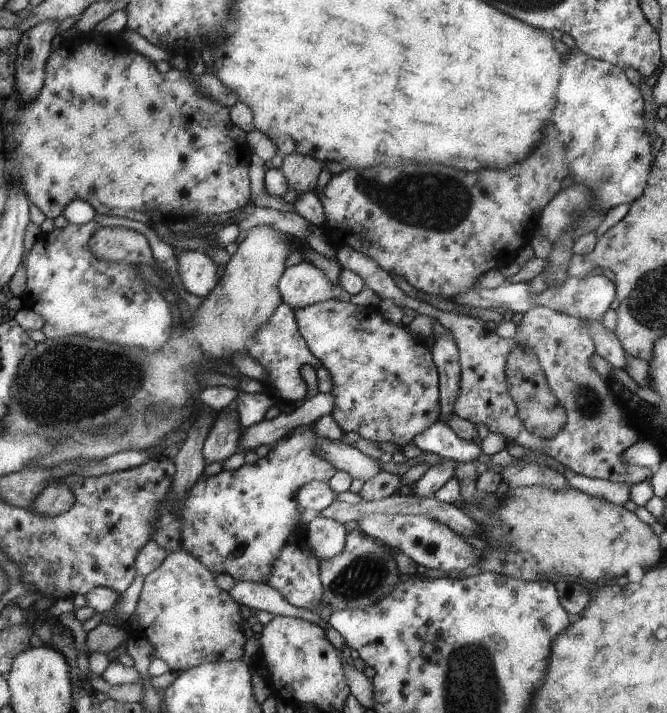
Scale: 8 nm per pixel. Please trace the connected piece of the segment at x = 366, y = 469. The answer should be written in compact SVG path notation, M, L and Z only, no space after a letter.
M321 438L317 448L321 457L335 465L338 470L346 471L353 479L366 482L382 471L376 459L341 440Z

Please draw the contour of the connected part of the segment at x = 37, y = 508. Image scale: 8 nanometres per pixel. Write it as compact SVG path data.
M54 482L48 485L33 502L33 510L38 515L48 517L67 513L78 502L76 493L67 485Z

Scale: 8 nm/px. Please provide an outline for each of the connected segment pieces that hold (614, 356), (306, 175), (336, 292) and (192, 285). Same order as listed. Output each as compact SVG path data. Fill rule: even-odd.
M587 321L588 328L591 329L595 339L595 348L602 358L612 364L614 369L624 369L627 364L627 352L616 336L599 321Z
M297 152L286 155L283 160L284 164L280 169L286 176L289 190L296 190L298 193L314 192L318 176L326 165L313 156Z
M304 260L286 268L279 280L279 292L283 302L293 309L330 299L350 301L352 297L342 287L333 285L323 270Z
M185 250L179 255L178 286L185 288L191 294L207 297L218 282L218 268L216 264L208 258L206 253L198 254L198 251Z

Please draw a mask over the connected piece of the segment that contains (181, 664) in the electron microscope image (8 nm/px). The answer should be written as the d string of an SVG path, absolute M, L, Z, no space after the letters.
M176 549L167 556L165 561L152 571L150 574L145 576L143 587L141 588L139 599L137 601L137 607L135 612L138 615L137 618L137 628L133 630L135 636L140 636L146 638L150 644L153 646L153 654L156 658L162 658L172 671L182 672L191 669L192 667L197 667L202 663L209 662L226 662L226 661L237 661L244 656L244 634L242 634L242 616L240 616L240 607L234 598L230 594L224 594L222 589L218 586L215 581L215 573L213 573L206 565L198 561L195 556L192 556L188 551L182 549Z

